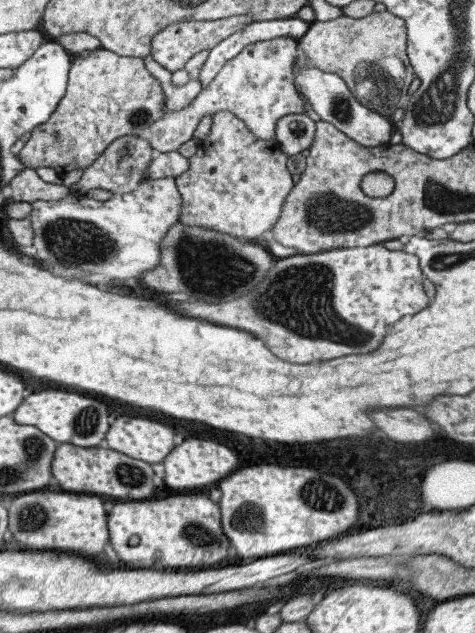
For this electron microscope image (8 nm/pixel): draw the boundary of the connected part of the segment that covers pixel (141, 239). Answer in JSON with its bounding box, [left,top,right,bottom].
[28,177,181,279]

